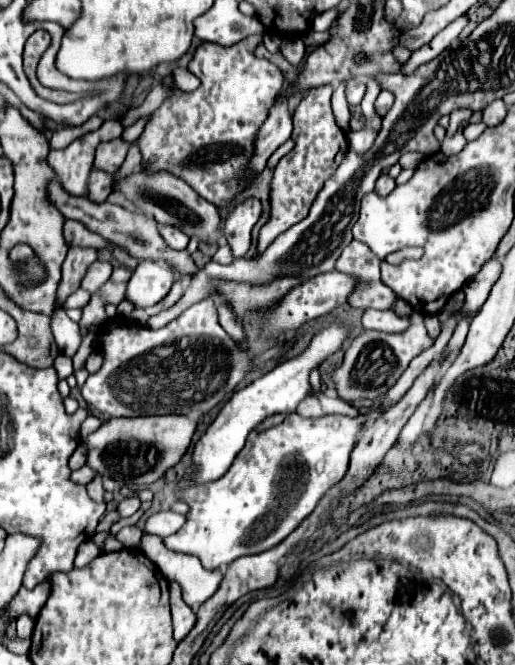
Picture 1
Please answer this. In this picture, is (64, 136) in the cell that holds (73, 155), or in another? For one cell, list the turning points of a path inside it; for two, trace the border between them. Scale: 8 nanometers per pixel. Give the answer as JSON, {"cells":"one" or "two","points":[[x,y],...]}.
{"cells":"two","points":[[51,149],[67,148],[76,138],[91,132],[93,129],[98,129],[103,124],[103,121]]}

